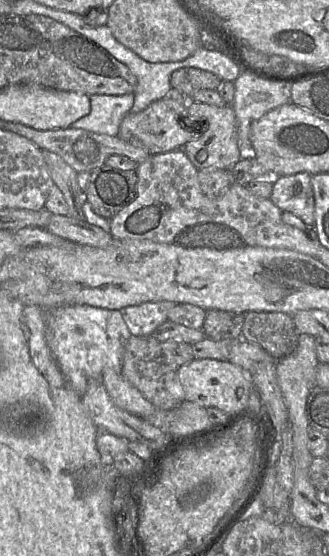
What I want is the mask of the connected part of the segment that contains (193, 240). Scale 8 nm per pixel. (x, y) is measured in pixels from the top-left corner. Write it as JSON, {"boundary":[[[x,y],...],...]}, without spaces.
{"boundary":[[[201,222],[182,231],[171,244],[185,248],[224,250],[244,245],[241,235],[231,227],[217,222]]]}

